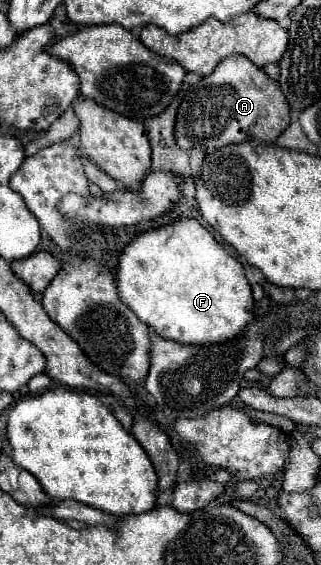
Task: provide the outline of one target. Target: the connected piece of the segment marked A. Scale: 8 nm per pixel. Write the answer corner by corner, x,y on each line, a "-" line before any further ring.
233,55
223,59
209,77
189,87
179,105
175,137
183,149
219,149
245,139
273,143
287,129
289,121
289,103
279,83
247,57

